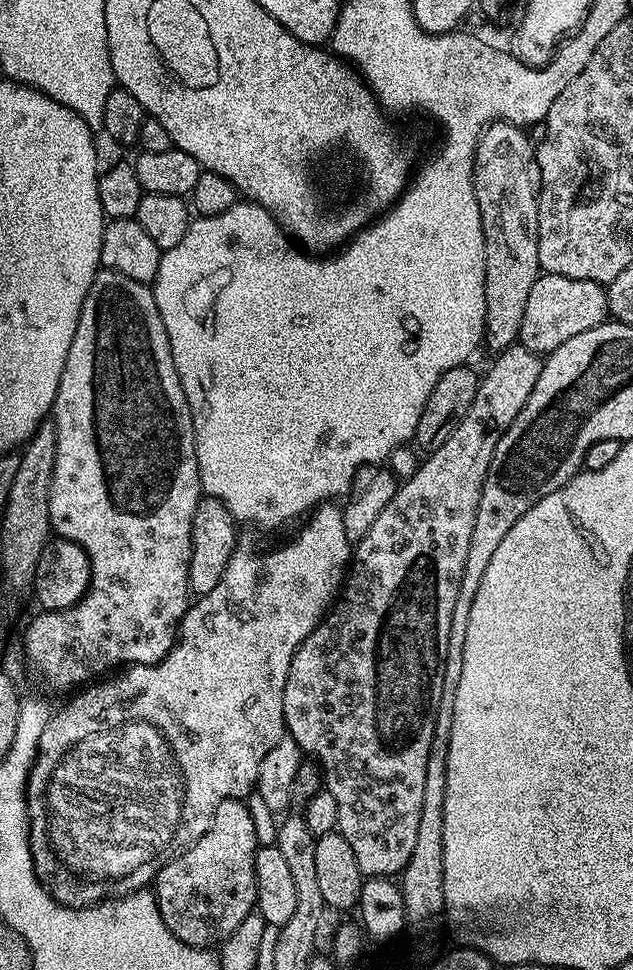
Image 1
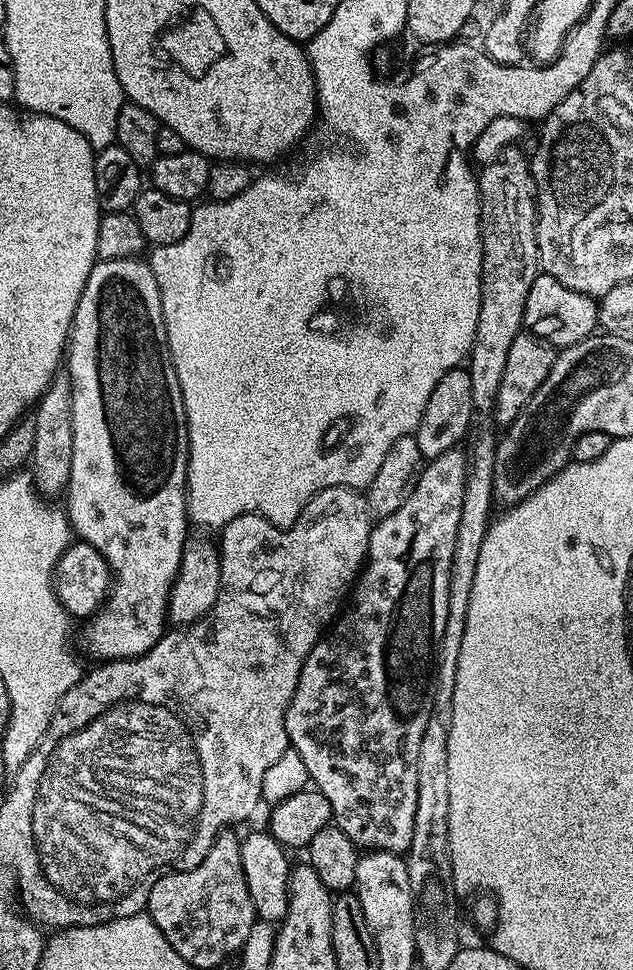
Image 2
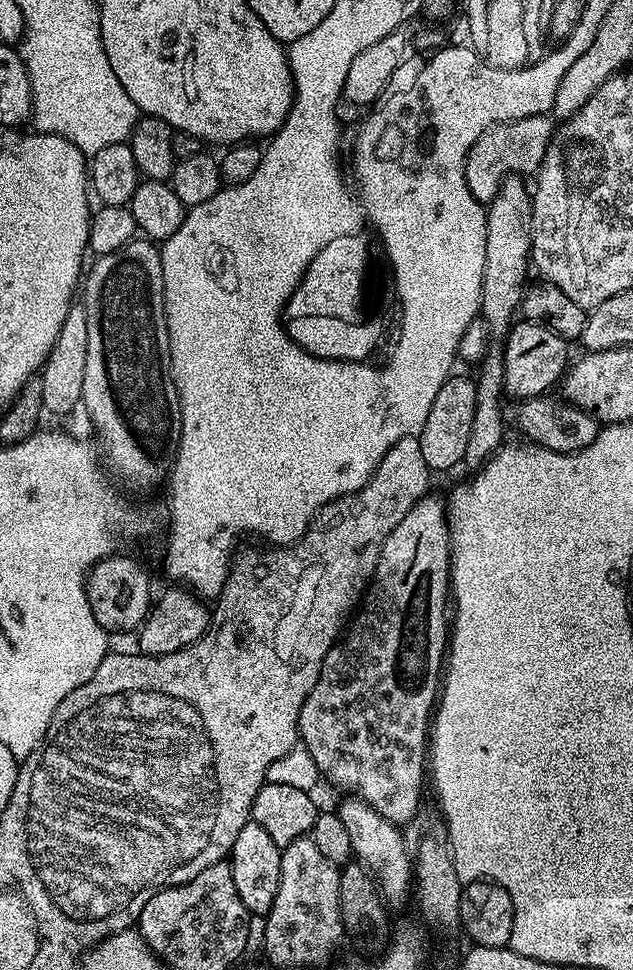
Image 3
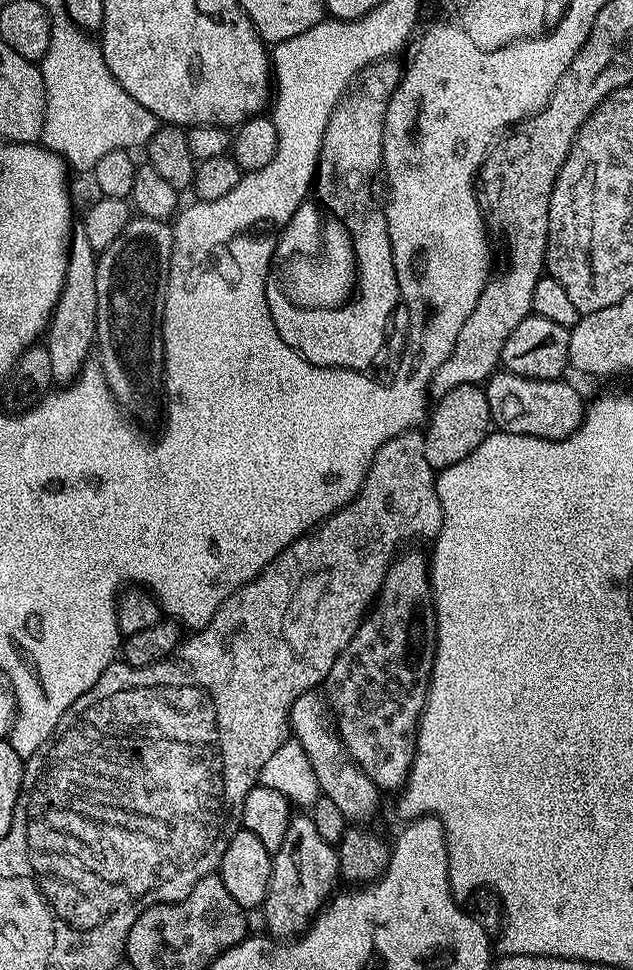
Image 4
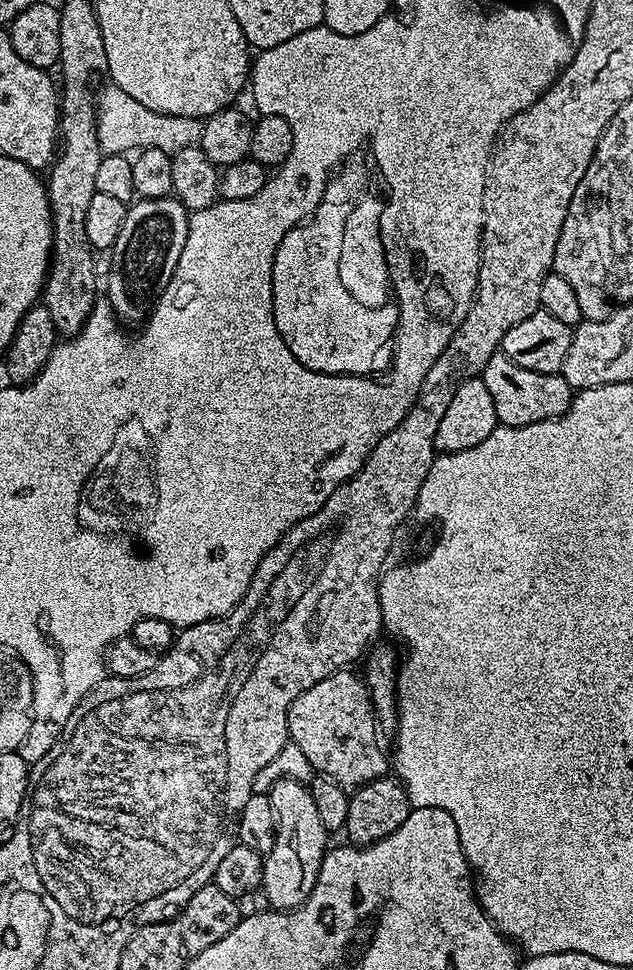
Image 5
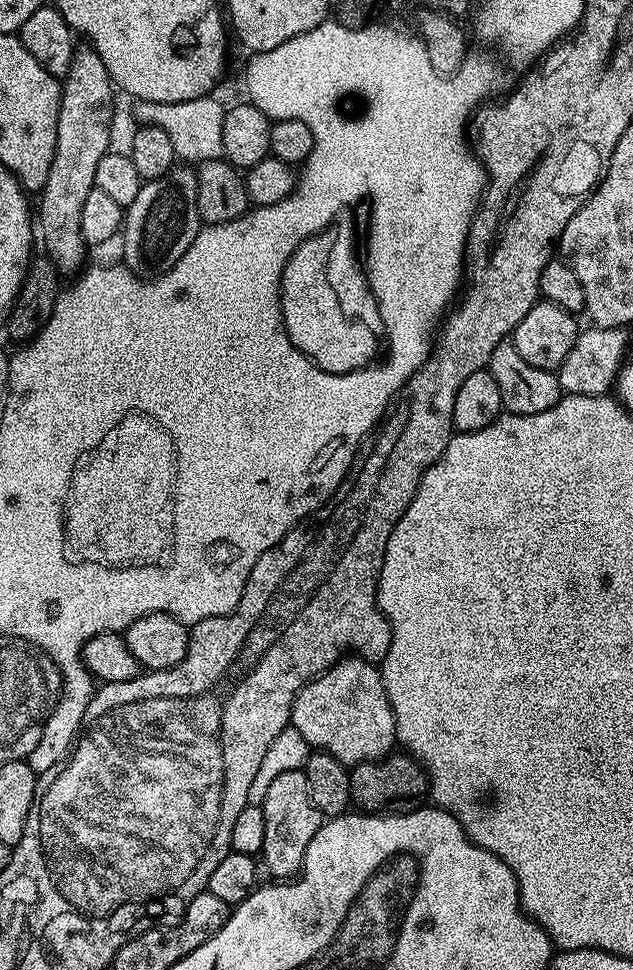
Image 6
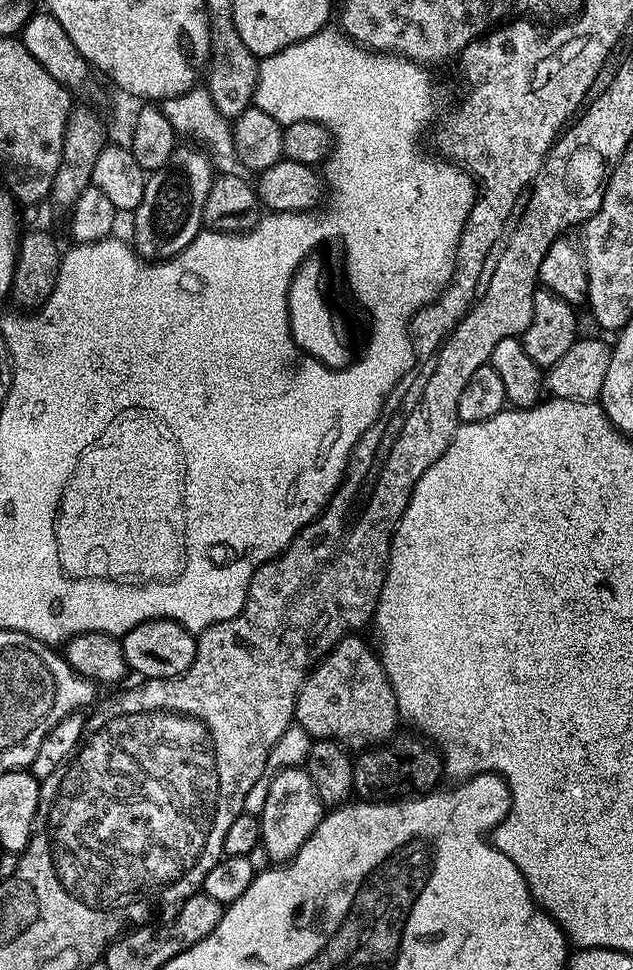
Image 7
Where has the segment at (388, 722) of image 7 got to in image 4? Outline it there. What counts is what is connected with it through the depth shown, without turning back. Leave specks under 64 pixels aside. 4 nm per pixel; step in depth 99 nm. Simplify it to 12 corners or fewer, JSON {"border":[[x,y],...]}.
{"border":[[319,691],[288,715],[321,793],[345,821],[380,808],[381,789],[340,741]]}

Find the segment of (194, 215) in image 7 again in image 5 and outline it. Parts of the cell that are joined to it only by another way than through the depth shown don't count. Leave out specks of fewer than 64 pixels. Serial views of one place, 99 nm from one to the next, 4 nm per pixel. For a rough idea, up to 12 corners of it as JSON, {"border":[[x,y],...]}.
{"border":[[175,195],[129,207],[106,303],[139,325],[172,281],[190,213]]}

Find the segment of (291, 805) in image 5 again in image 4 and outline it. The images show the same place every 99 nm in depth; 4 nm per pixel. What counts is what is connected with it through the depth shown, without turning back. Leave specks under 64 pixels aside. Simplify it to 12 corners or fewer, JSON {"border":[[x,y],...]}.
{"border":[[311,815],[272,857],[267,931],[295,938],[337,887],[340,863]]}

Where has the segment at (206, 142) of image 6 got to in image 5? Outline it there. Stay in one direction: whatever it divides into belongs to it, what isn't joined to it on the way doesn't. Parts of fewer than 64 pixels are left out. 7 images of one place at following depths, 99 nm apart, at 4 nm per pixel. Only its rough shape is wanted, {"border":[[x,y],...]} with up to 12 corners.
{"border":[[117,84],[99,89],[101,153],[199,141],[201,121],[146,110]]}

